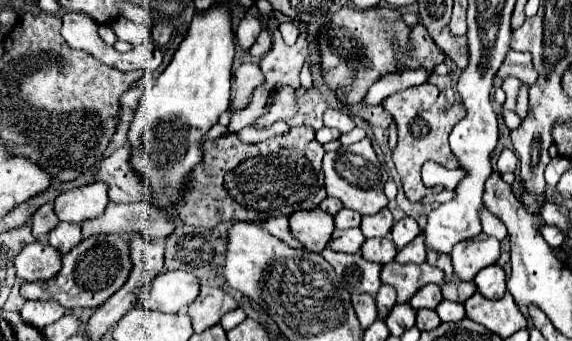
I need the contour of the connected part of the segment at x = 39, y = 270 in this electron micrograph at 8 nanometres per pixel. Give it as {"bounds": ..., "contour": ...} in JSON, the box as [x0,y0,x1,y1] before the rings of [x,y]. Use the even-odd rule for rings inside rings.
{"bounds":[16,241,60,281],"contour":[[[34,241],[32,245],[26,245],[16,261],[16,275],[24,281],[46,281],[52,279],[60,271],[60,253],[48,245]]]}

